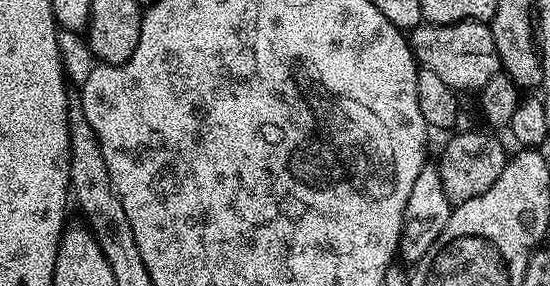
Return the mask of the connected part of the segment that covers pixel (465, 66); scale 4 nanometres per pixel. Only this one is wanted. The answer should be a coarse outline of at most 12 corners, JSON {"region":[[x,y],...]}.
{"region":[[487,22],[420,24],[416,61],[457,92],[502,69]]}

